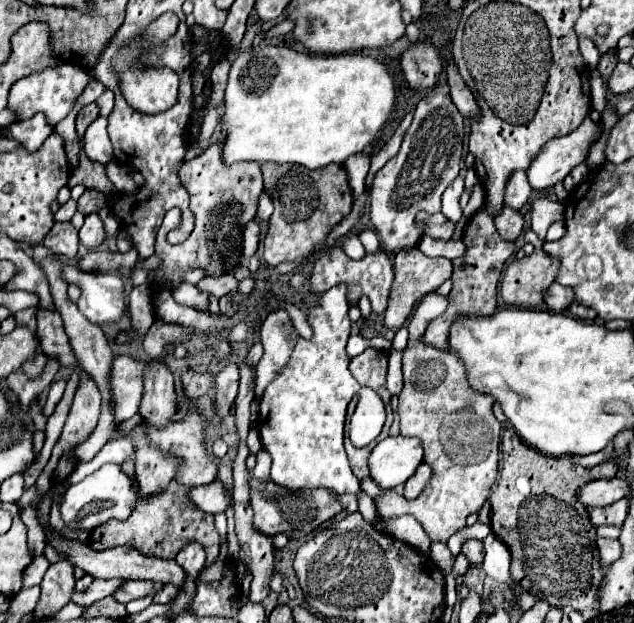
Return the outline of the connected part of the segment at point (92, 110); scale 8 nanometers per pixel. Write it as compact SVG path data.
M96 102L84 106L84 108L78 112L78 116L76 116L76 130L78 130L80 140L82 140L82 136L84 136L84 130L86 130L98 116L100 116L100 106L98 106Z

